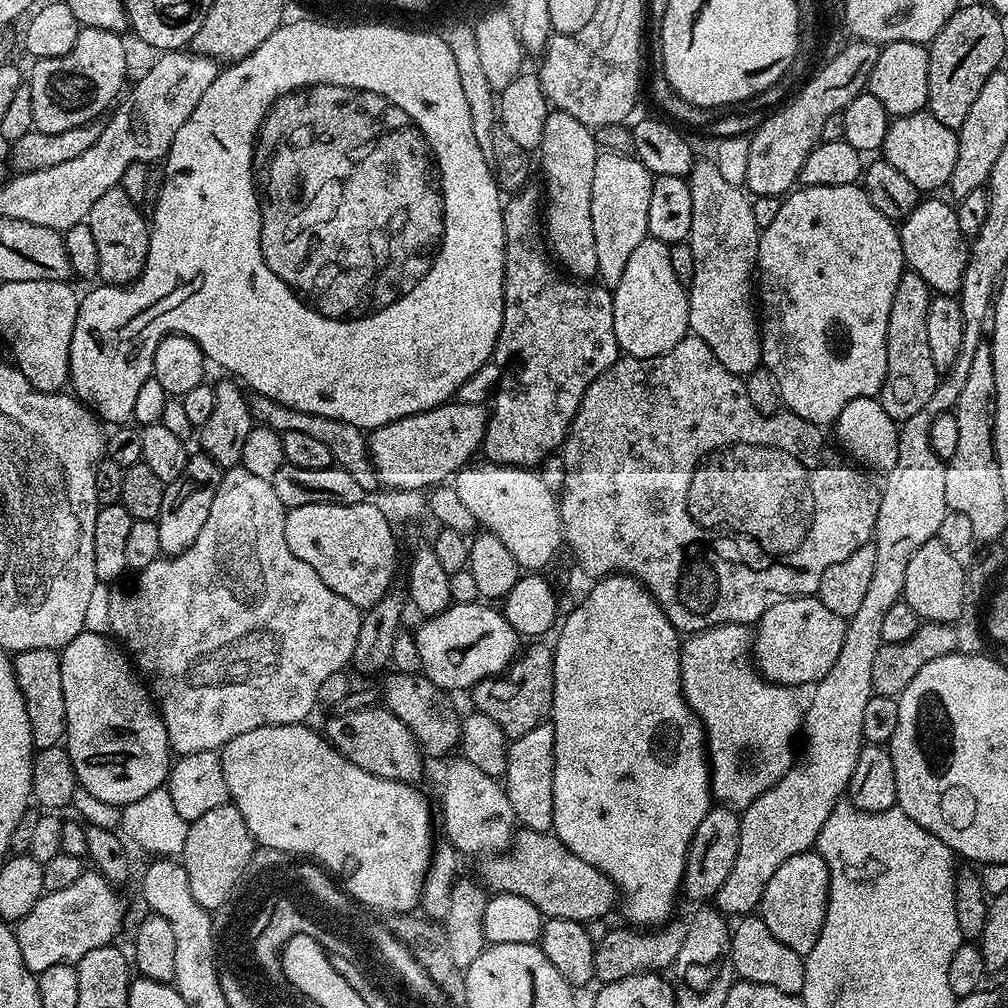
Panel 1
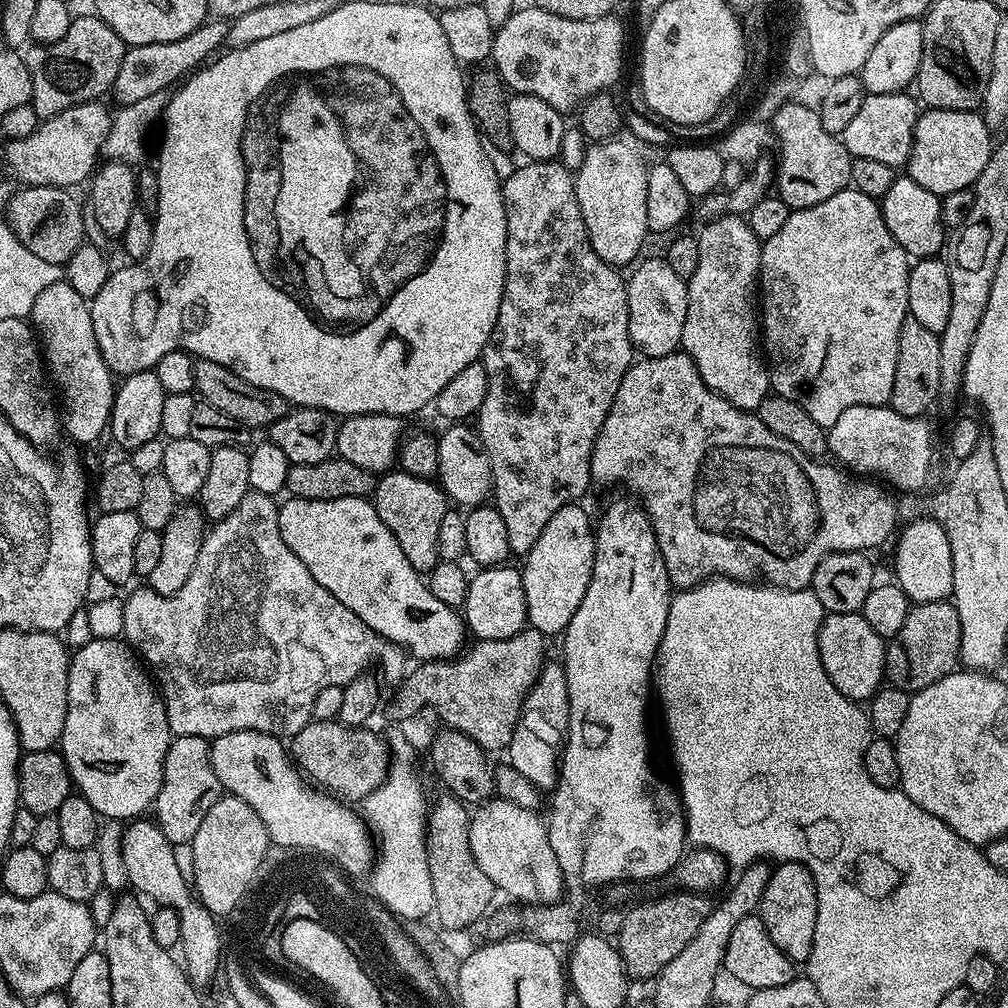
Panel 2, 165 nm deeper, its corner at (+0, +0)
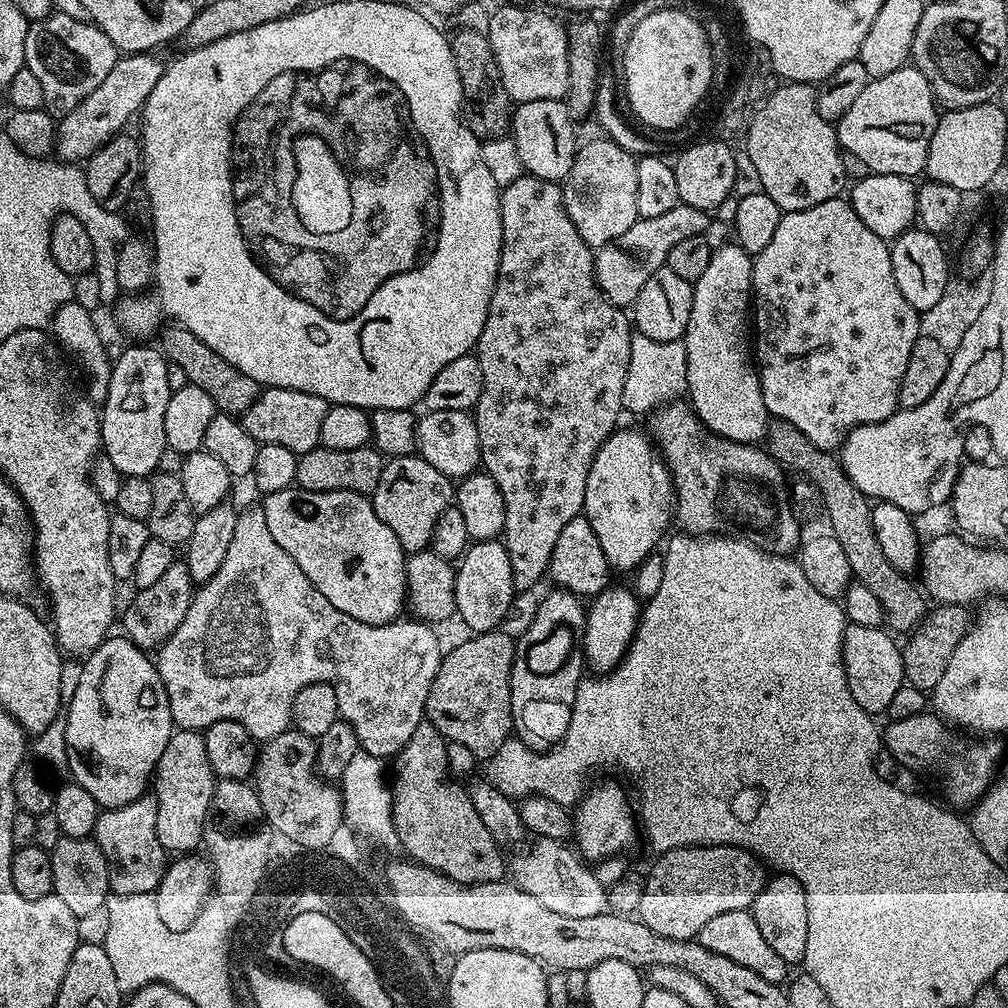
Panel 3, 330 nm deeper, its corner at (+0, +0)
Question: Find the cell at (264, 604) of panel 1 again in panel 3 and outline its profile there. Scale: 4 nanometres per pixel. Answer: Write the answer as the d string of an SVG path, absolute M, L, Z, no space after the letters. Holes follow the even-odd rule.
M256 506L256 508L246 509L245 512L241 511L237 515L234 538L230 542L230 550L226 550L226 559L222 561L222 566L218 566L218 574L214 574L214 578L210 578L205 584L195 589L190 610L186 610L186 618L182 618L178 630L174 630L170 638L160 645L155 653L154 663L164 683L166 698L170 702L172 722L177 729L203 730L214 722L229 720L246 726L248 735L253 741L263 742L289 731L292 722L292 703L298 690L302 690L302 686L310 686L314 682L326 682L334 686L334 694L338 694L341 717L354 730L354 734L358 734L361 749L381 758L394 758L400 753L402 746L410 742L410 734L414 734L414 730L418 730L418 726L425 719L424 702L436 677L441 659L438 640L427 623L415 618L401 618L391 624L367 624L358 622L358 618L350 618L350 614L342 614L338 606L326 602L326 598L322 598L322 594L314 590L310 578L302 574L298 562L294 562L294 558L290 558L290 554L286 554L286 550L282 550L278 542L274 542L274 537L266 527L266 514L263 507Z

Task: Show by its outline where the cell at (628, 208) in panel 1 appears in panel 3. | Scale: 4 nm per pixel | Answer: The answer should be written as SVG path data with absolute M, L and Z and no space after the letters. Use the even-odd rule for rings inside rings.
M609 138L588 140L576 149L574 166L563 181L564 205L578 234L594 250L614 242L634 222L638 214L637 157L627 152Z

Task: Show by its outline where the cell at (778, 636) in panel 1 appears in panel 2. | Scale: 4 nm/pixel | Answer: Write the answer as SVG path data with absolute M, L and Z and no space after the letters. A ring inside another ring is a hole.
M830 612L825 615L818 633L818 650L822 666L846 698L867 702L885 683L886 642L874 634L870 622L860 612Z

